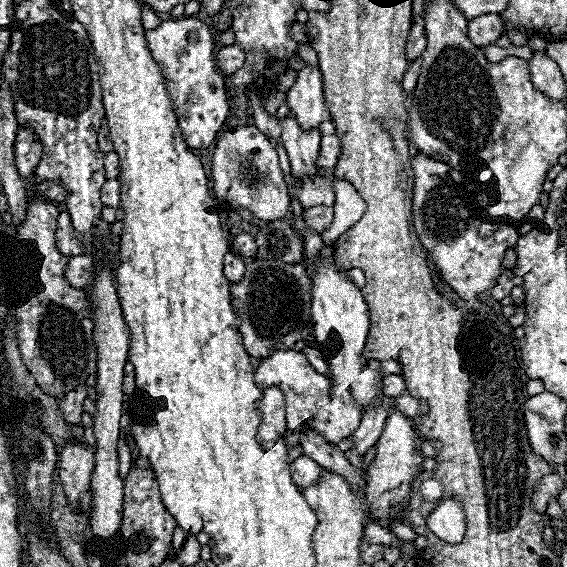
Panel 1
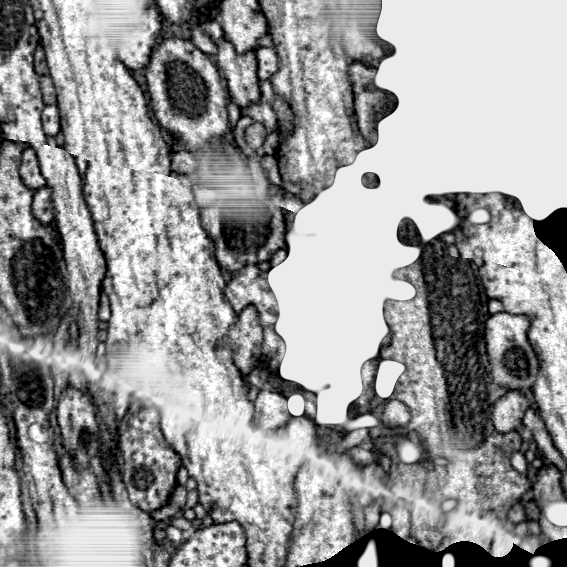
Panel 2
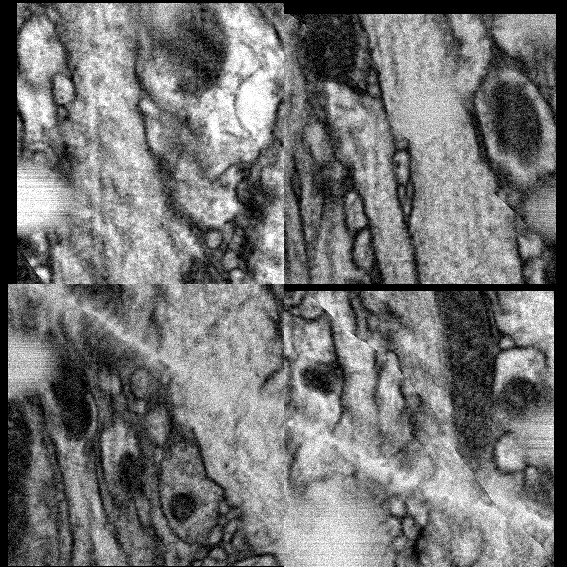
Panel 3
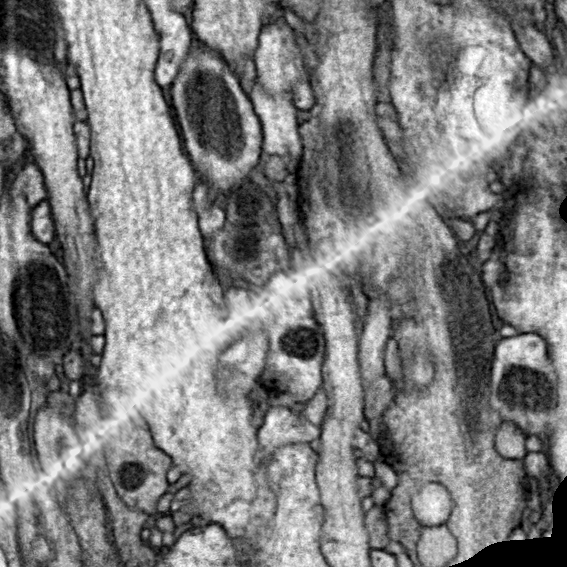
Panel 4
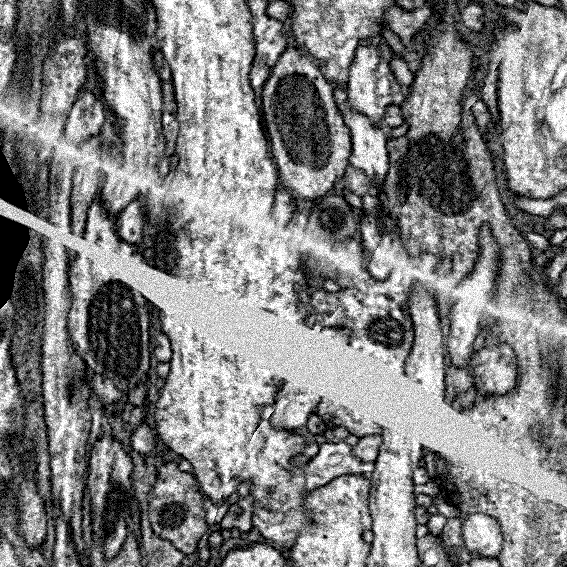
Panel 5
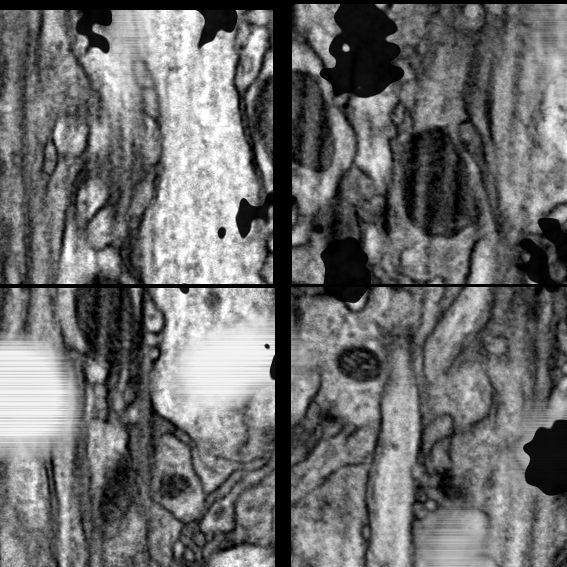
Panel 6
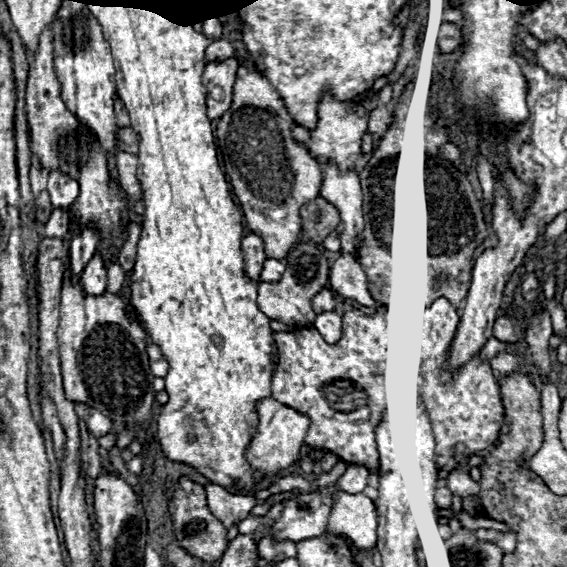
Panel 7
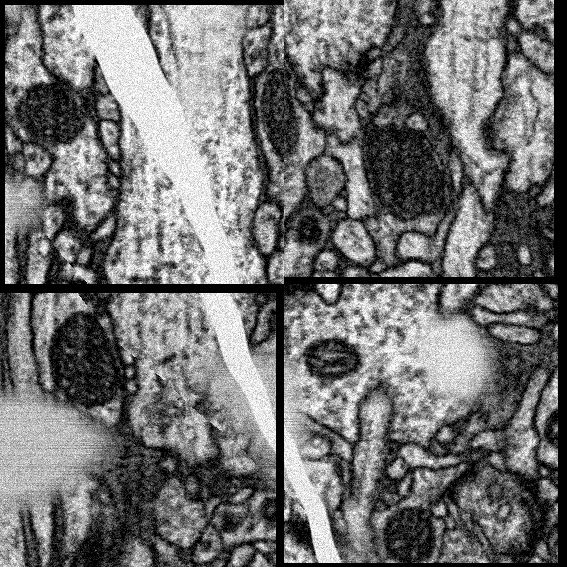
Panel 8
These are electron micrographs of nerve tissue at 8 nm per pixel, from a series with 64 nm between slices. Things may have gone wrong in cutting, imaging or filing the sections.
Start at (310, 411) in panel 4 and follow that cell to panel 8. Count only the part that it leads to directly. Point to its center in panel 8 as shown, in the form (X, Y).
(318, 449)

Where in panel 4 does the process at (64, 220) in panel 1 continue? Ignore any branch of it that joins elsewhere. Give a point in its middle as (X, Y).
(29, 182)

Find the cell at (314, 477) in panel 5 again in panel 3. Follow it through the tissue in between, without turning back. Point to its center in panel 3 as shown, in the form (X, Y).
(312, 463)

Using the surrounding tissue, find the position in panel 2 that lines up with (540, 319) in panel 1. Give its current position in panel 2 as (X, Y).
(470, 232)

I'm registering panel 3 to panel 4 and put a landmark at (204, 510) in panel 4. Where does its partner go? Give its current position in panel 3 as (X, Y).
(256, 541)

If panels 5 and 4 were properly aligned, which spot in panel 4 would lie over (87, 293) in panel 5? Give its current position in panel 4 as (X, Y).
(9, 283)

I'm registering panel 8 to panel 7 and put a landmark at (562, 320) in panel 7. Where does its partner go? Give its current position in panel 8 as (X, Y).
(549, 293)

